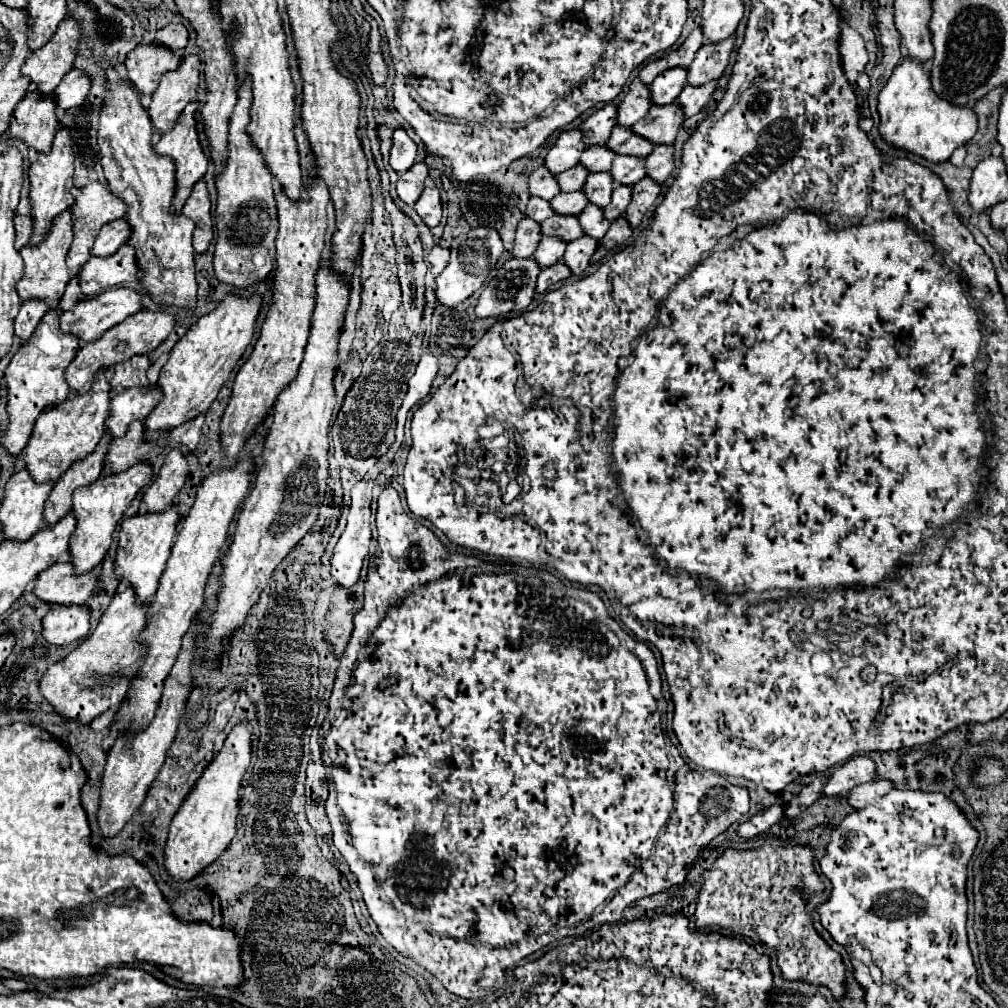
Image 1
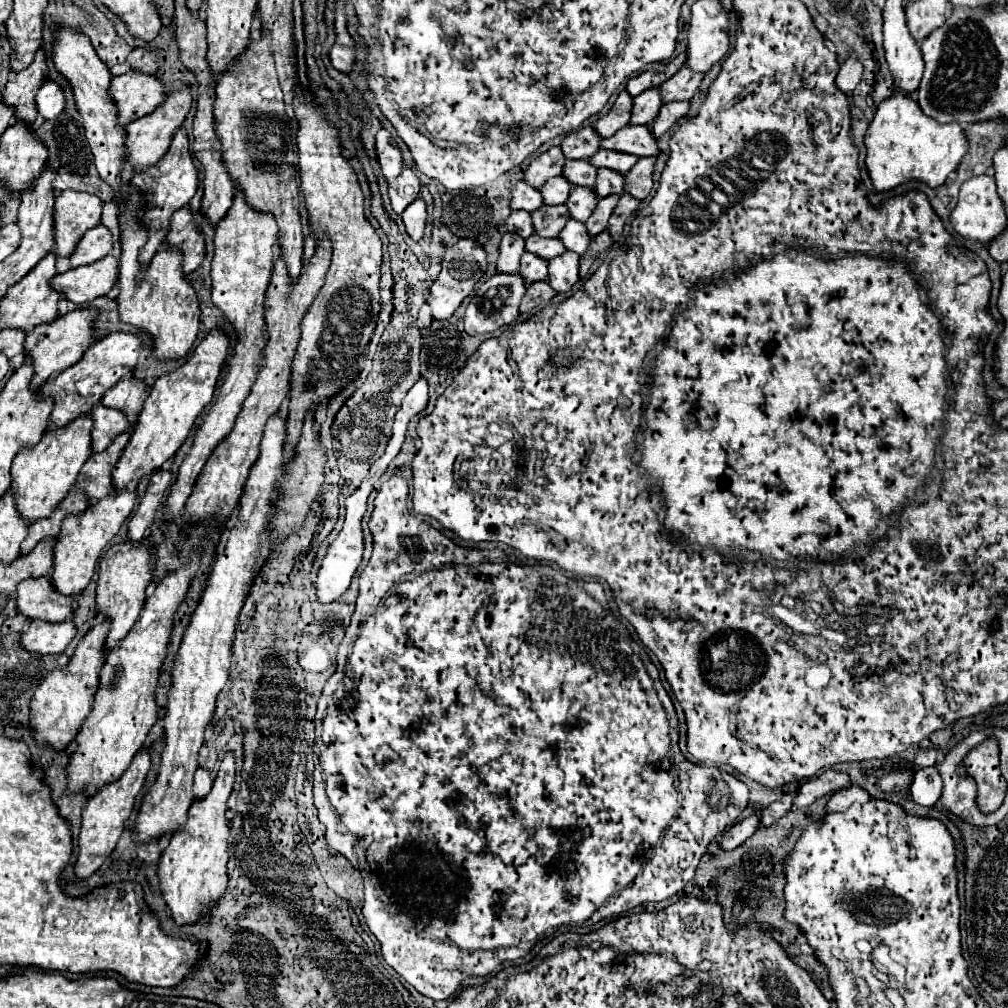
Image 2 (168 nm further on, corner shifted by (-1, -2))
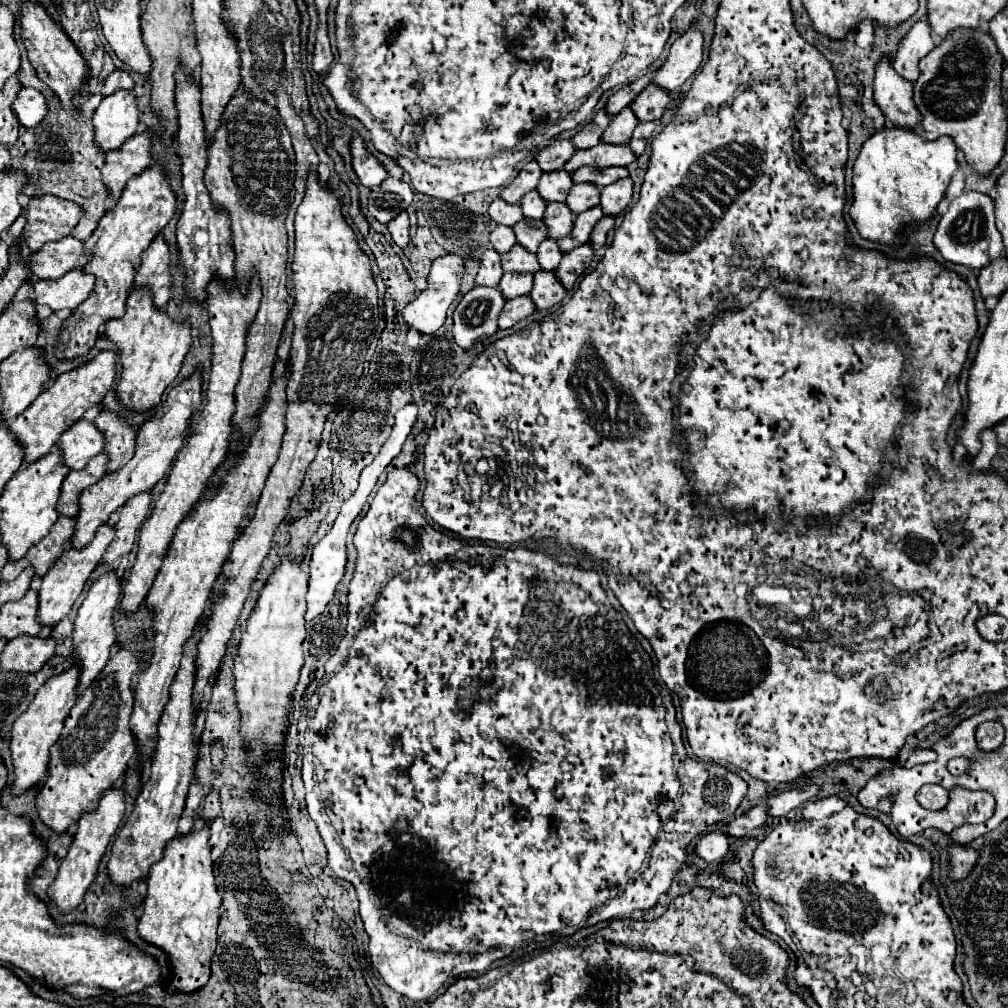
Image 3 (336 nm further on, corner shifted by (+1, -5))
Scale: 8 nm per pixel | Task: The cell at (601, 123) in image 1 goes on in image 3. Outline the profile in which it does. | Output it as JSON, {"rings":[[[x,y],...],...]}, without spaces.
{"rings":[[[559,139],[553,145],[545,147],[539,151],[539,155],[535,157],[539,161],[539,167],[547,173],[547,171],[555,171],[555,169],[563,169],[563,165],[573,157],[577,149],[573,149],[573,143],[567,139]]]}

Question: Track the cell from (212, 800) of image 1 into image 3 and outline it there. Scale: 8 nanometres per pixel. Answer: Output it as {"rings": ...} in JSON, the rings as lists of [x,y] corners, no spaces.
{"rings":[[[207,821],[187,835],[177,835],[169,841],[165,857],[151,867],[147,885],[145,905],[137,927],[139,935],[169,955],[169,963],[175,973],[167,987],[169,991],[197,991],[211,975],[209,965],[217,947],[217,909],[221,907],[221,895],[217,893],[213,875]]]}

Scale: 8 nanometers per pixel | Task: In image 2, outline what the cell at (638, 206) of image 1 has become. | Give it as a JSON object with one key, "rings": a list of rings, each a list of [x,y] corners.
{"rings":[[[623,194],[619,198],[619,204],[615,206],[615,210],[613,210],[611,218],[609,218],[609,226],[607,226],[607,232],[611,234],[613,240],[621,238],[621,232],[623,232],[627,220],[633,216],[633,212],[639,208],[639,204],[641,202],[635,200],[635,198],[631,198],[629,194]]]}

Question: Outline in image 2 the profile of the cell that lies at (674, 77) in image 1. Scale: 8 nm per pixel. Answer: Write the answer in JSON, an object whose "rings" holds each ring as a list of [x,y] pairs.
{"rings":[[[659,88],[645,90],[643,94],[639,94],[639,96],[633,98],[633,108],[631,108],[631,120],[629,120],[629,124],[635,124],[635,126],[647,126],[647,124],[651,124],[651,120],[659,112],[659,106],[661,106]]]}

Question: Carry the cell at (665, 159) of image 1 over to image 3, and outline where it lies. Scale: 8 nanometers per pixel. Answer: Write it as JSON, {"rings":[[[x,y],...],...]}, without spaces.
{"rings":[[[625,177],[613,185],[601,189],[601,207],[605,215],[617,215],[627,209],[633,197],[633,179]]]}

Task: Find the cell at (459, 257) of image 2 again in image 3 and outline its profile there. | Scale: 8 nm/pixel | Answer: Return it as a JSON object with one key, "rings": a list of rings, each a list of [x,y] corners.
{"rings":[[[443,255],[439,259],[433,261],[431,265],[431,273],[427,277],[427,289],[421,291],[405,309],[403,309],[403,319],[411,329],[417,329],[421,333],[435,333],[447,317],[447,311],[451,307],[451,303],[457,299],[459,289],[461,289],[461,279],[465,273],[465,265],[463,265],[463,257],[459,255]]]}

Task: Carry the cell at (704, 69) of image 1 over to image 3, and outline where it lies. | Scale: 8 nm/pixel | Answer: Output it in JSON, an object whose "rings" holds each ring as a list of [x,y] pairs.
{"rings":[[[647,85],[637,99],[633,101],[633,111],[639,117],[639,121],[651,121],[659,119],[665,111],[665,107],[671,101],[671,93],[667,89],[661,89],[659,85]]]}

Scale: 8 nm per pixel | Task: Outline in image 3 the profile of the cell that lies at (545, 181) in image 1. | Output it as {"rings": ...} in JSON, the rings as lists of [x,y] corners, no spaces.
{"rings":[[[497,197],[491,207],[489,207],[489,217],[499,223],[499,225],[515,225],[519,223],[521,217],[521,205],[509,205],[507,201],[501,201],[501,197]]]}

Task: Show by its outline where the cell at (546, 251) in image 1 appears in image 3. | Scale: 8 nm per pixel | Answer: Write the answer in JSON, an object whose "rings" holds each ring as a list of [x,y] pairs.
{"rings":[[[505,273],[499,283],[501,293],[505,299],[529,295],[533,289],[533,275],[531,273]]]}

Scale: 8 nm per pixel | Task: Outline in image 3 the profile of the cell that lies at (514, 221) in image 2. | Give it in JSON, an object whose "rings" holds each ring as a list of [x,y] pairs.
{"rings":[[[497,225],[491,233],[491,243],[499,253],[507,253],[517,243],[515,239],[517,237],[513,233],[513,227],[507,227],[507,225]]]}

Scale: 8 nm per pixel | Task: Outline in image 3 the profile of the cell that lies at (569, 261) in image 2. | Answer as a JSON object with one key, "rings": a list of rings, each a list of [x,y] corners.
{"rings":[[[537,271],[533,283],[531,299],[537,309],[551,309],[567,295],[567,289],[561,285],[561,281],[557,281],[555,271]]]}

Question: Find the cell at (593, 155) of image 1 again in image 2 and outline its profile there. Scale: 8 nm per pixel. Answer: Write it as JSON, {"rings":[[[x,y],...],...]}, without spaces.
{"rings":[[[571,160],[565,162],[561,176],[567,178],[567,182],[571,182],[573,186],[583,186],[583,188],[591,188],[595,186],[595,166],[591,166],[587,160]]]}

